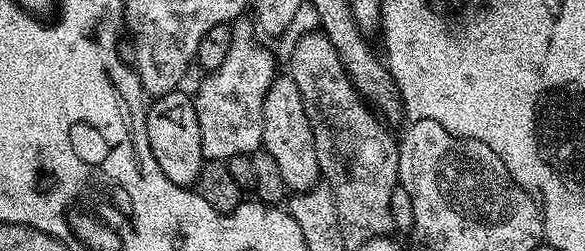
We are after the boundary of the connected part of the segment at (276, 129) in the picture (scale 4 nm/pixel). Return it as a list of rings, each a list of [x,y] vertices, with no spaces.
[[[290,74],[277,75],[266,92],[262,103],[262,138],[262,148],[275,159],[289,193],[305,192],[321,183],[318,150],[314,150],[314,130],[310,130],[310,118],[306,118],[298,82],[294,82]]]

